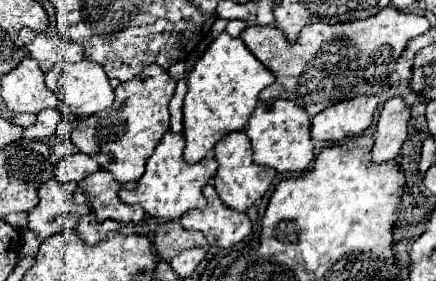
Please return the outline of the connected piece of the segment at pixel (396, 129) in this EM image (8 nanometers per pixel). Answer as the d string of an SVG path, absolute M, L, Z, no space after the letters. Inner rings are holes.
M401 95L391 97L383 109L375 131L375 147L373 147L373 161L383 163L391 161L399 155L403 141L407 139L407 125L411 119L411 109L407 107Z

